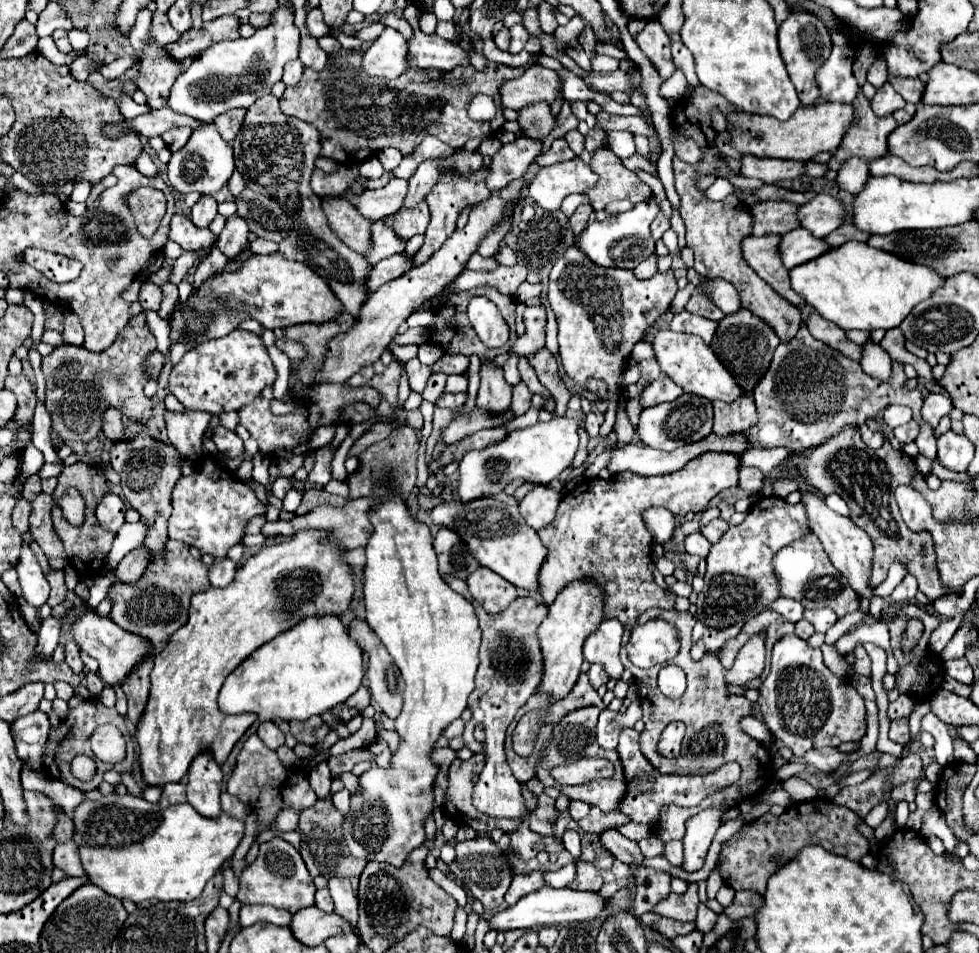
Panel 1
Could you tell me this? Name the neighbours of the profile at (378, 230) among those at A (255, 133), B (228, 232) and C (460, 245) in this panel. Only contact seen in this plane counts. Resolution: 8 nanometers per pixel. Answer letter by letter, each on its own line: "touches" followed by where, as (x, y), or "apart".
A: touches (365, 259)
B: apart
C: apart

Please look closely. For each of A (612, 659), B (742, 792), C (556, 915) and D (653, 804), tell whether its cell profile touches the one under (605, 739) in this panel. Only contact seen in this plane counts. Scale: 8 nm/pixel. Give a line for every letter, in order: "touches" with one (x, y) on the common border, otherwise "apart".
A: apart
B: touches (641, 710)
C: apart
D: touches (620, 734)

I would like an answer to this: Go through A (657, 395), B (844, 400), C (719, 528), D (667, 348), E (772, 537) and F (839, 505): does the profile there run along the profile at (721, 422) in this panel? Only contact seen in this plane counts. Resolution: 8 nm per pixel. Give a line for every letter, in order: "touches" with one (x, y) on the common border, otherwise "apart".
A: apart
B: touches (756, 413)
C: apart
D: touches (729, 401)
E: apart
F: apart

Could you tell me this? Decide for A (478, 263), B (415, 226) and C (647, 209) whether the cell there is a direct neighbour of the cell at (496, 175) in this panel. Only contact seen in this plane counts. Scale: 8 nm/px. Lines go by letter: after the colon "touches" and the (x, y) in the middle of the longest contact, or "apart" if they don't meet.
A: apart
B: apart
C: apart

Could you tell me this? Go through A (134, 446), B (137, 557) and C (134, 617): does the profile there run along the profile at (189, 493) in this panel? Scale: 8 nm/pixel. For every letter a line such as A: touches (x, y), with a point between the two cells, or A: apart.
A: touches (171, 506)
B: apart
C: touches (187, 544)

